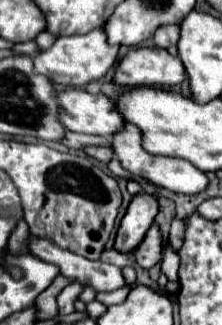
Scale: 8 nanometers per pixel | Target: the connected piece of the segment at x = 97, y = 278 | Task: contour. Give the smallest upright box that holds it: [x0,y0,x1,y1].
[29,237,125,291]

